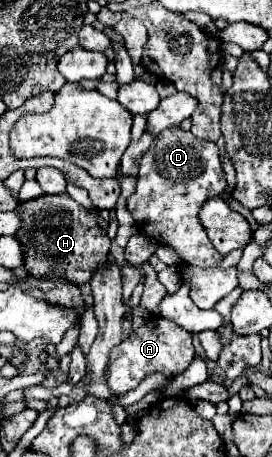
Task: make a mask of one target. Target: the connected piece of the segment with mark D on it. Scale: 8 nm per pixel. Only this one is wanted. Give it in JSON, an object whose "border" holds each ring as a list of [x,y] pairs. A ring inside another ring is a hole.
{"border":[[[171,126],[171,128],[163,130],[161,134],[157,134],[151,148],[143,154],[137,190],[127,198],[127,210],[135,218],[141,234],[149,236],[157,244],[173,246],[177,250],[177,254],[183,258],[183,262],[187,262],[189,266],[209,268],[209,266],[215,266],[223,256],[217,254],[217,250],[209,242],[207,232],[205,232],[203,224],[199,222],[199,210],[201,210],[203,202],[223,194],[225,190],[227,190],[227,180],[225,180],[225,172],[221,168],[221,156],[219,156],[217,144],[193,138],[193,134],[181,130],[179,126]]]}

